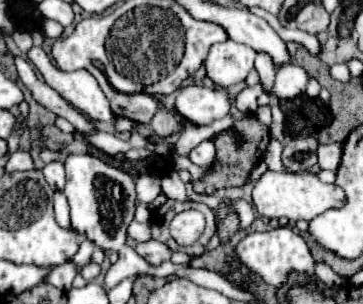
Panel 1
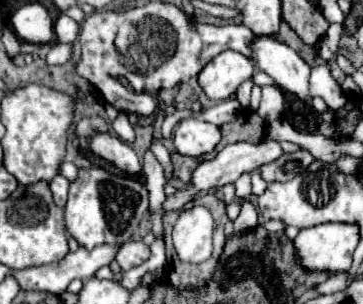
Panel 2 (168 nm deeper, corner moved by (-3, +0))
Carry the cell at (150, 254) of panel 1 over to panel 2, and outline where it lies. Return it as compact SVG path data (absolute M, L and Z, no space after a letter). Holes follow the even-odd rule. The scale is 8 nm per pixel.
M129 241L117 251L115 261L121 265L123 271L127 271L127 269L137 267L143 261L147 261L149 255L151 255L151 251L149 251L149 247L143 241Z

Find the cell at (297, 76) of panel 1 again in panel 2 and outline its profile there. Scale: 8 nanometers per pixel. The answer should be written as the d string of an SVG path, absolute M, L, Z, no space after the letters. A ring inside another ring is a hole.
M319 65L311 69L311 77L309 77L309 95L315 97L323 97L325 103L331 109L339 109L345 105L345 95L341 91L341 87L337 85L337 81L331 77L329 67L327 65Z

